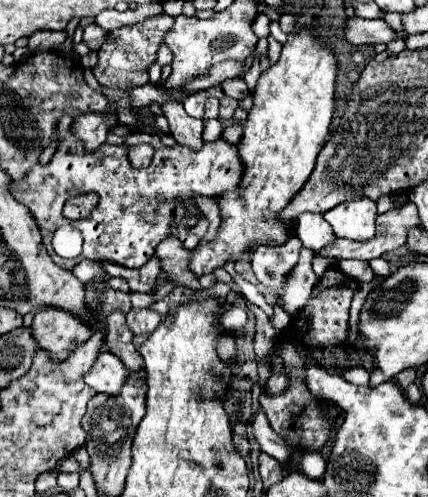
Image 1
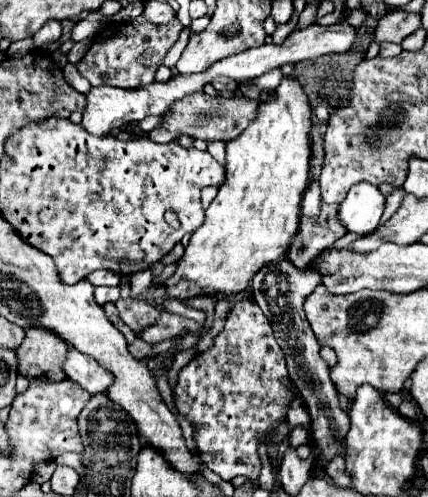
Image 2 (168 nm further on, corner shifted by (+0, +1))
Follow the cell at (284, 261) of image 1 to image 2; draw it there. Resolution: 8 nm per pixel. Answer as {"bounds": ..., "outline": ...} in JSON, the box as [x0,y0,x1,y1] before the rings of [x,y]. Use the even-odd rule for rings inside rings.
{"bounds":[251,259,349,465],"outline":[[[281,259],[275,265],[269,265],[269,271],[265,275],[265,269],[257,271],[257,275],[251,281],[253,297],[261,311],[267,315],[275,339],[279,347],[285,353],[287,359],[287,371],[291,377],[291,383],[297,391],[297,395],[303,399],[309,415],[311,415],[311,437],[321,449],[321,465],[325,465],[333,455],[343,455],[343,439],[349,431],[349,415],[339,409],[337,391],[333,387],[333,381],[329,377],[327,363],[319,357],[319,345],[313,337],[313,331],[305,319],[303,313],[303,301],[305,297],[321,283],[319,275],[315,271],[305,271],[289,263],[289,259]]]}

